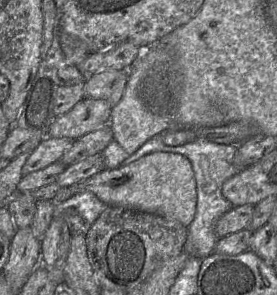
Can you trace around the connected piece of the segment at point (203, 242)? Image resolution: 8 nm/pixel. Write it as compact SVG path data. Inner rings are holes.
M162 134L154 136L146 141L137 151L129 155L120 144L112 139L101 153L104 158L106 169L113 169L128 165L135 160L154 152L171 152L185 156L191 163L197 188L197 204L193 221L187 226L187 239L184 244L184 251L189 256L205 258L214 252L219 237L216 235L214 225L216 221L233 205L223 196L222 186L232 176L241 171L242 167L234 163L237 146L228 144L218 144L205 139L194 139L183 145L166 145L162 141Z

